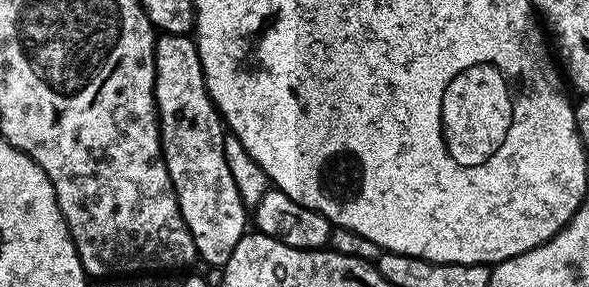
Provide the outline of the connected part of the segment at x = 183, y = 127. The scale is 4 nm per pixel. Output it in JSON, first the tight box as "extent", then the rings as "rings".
{"extent":[154,33,248,269],"rings":[[[162,33],[154,40],[154,104],[158,107],[158,124],[162,134],[162,156],[172,177],[178,208],[196,241],[198,259],[211,263],[215,269],[225,267],[232,249],[247,234],[248,209],[240,201],[236,181],[228,173],[228,161],[224,161],[224,120],[218,114],[204,81],[204,69],[200,65],[198,44],[190,35]]]}

